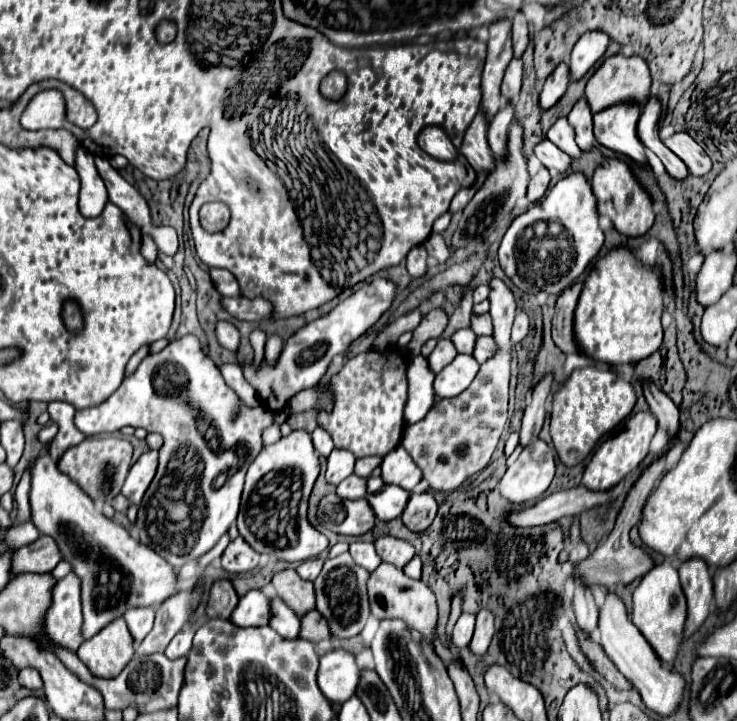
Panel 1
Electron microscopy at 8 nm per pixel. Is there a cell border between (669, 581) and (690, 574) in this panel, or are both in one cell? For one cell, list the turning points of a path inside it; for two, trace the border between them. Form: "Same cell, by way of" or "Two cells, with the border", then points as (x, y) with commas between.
Two cells, with the border (678, 570), (680, 575), (680, 582), (684, 594), (686, 595), (688, 605), (688, 615), (684, 628), (684, 636), (687, 639)

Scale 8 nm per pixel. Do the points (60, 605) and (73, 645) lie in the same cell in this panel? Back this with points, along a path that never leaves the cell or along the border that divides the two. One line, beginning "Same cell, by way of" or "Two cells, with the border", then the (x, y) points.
Same cell, by way of (63, 622), (69, 636)

